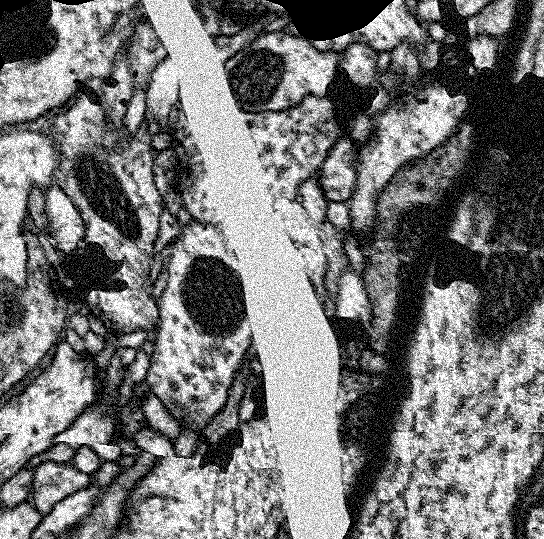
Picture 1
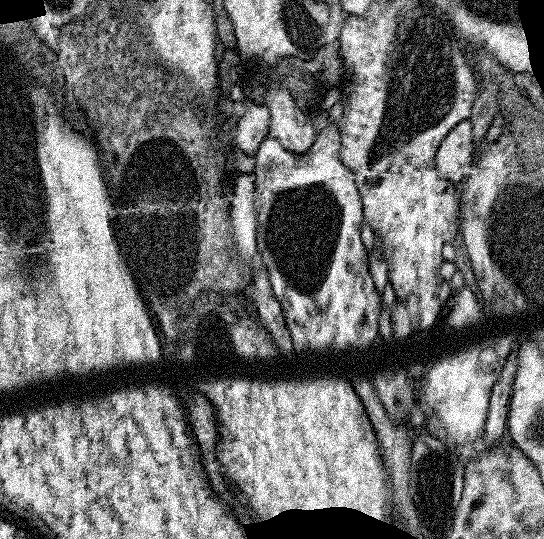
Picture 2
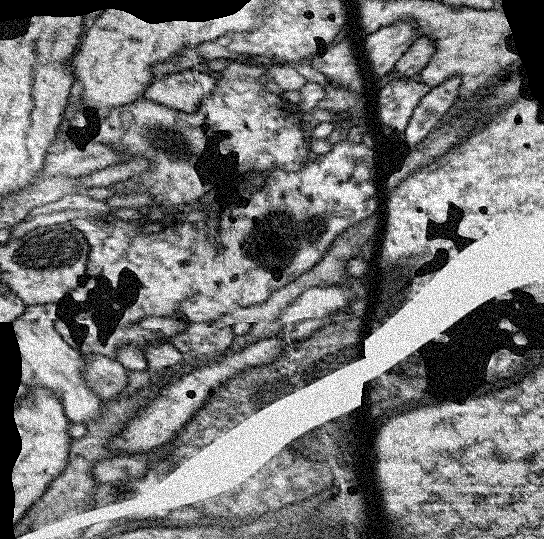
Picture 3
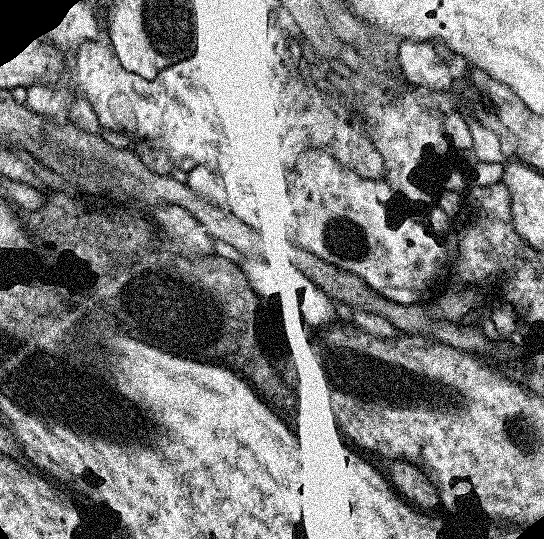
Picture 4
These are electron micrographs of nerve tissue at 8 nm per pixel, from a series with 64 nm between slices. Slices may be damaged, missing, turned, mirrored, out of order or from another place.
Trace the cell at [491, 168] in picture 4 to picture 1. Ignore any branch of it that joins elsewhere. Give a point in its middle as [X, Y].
[93, 344]

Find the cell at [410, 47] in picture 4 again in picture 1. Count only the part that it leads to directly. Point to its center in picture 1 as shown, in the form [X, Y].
[66, 226]

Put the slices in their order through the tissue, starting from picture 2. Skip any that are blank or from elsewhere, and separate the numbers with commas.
2, 1, 3, 4

